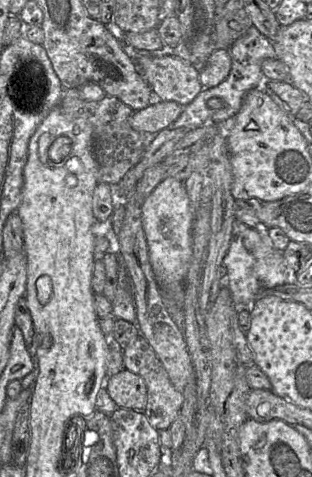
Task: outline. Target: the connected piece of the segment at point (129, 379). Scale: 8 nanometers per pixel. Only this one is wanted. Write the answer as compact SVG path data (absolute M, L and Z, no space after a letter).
M124 368L107 379L106 389L119 408L144 411L147 404L147 386L139 375Z

